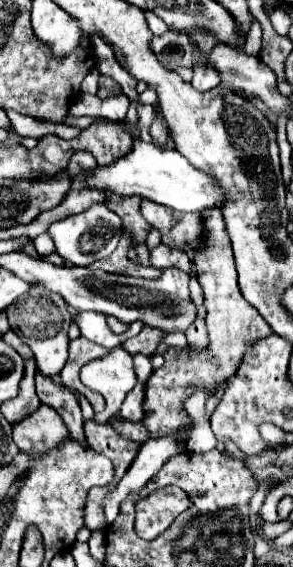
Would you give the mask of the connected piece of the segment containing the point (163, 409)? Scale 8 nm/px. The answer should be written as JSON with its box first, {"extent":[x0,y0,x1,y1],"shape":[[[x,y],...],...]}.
{"extent":[143,211,271,437],"shape":[[[205,211],[205,247],[195,251],[195,265],[197,265],[197,279],[203,287],[203,305],[207,309],[207,333],[209,333],[209,345],[203,351],[197,351],[197,347],[187,345],[183,349],[179,347],[171,347],[169,351],[163,353],[165,363],[161,369],[153,371],[153,375],[147,379],[145,383],[145,401],[143,401],[143,425],[149,431],[149,437],[165,437],[171,435],[173,431],[181,431],[181,427],[185,427],[185,423],[189,423],[189,417],[185,413],[185,399],[187,399],[187,391],[191,387],[199,387],[203,393],[213,393],[217,387],[221,387],[221,383],[227,383],[233,379],[245,349],[253,343],[259,341],[261,337],[267,337],[271,331],[271,327],[263,321],[261,315],[257,315],[257,311],[253,307],[249,307],[249,303],[243,299],[239,287],[237,287],[237,271],[235,271],[235,261],[233,261],[233,251],[231,251],[231,241],[229,235],[225,231],[225,223],[223,223],[223,215],[221,211]]]}

